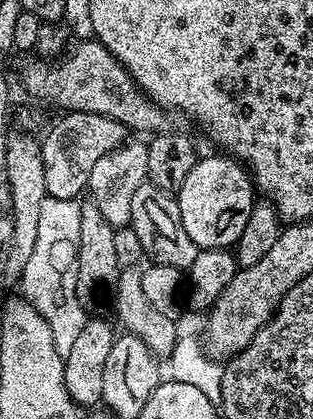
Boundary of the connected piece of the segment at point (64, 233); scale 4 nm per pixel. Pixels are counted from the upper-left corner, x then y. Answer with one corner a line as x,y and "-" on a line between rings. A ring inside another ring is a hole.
46,197
39,212
39,234
31,261
23,269
19,280
20,294
41,314
43,321
55,337
55,349
64,357
71,353
71,344
79,338
87,318
86,304
77,296
79,277
79,213
77,199
51,199

